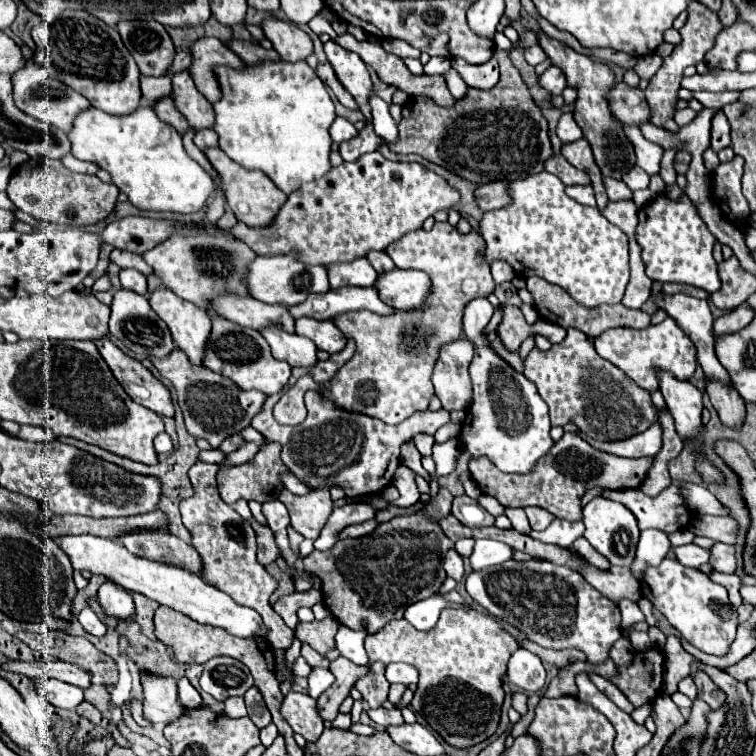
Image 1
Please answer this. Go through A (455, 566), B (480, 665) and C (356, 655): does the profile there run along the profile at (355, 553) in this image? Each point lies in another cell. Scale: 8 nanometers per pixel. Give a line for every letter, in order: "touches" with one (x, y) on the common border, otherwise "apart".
A: touches (443, 562)
B: touches (384, 625)
C: touches (354, 629)

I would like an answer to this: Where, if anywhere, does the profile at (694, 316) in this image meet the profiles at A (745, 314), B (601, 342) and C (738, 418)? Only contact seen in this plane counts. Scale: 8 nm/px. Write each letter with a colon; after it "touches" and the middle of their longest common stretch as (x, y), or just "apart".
A: touches (711, 330)
B: touches (687, 334)
C: touches (719, 382)

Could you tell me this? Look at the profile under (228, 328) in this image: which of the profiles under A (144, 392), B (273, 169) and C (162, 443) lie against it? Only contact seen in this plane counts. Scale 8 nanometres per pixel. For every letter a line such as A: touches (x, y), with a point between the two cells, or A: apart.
A: apart
B: apart
C: apart

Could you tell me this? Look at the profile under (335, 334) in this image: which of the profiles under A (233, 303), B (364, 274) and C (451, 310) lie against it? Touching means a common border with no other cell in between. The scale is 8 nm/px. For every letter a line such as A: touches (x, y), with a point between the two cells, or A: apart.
A: touches (294, 326)
B: apart
C: touches (340, 329)

